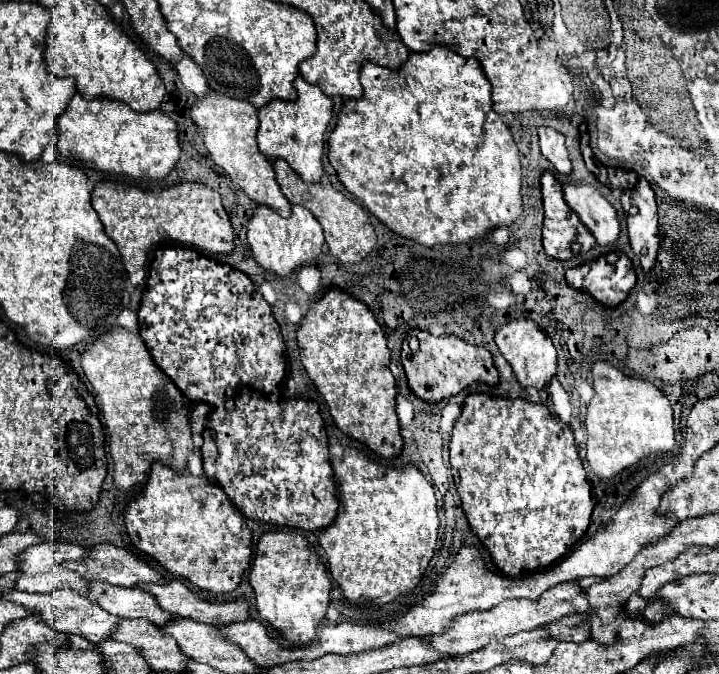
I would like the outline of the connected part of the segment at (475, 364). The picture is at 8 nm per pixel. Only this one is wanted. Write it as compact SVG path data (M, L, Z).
M412 329L408 335L416 335L420 341L418 351L410 351L410 347L402 347L402 365L404 373L408 377L408 387L424 401L438 403L450 395L460 393L472 383L486 383L496 385L498 383L498 371L494 367L492 355L478 345L470 345L464 339L456 335L430 335L428 331Z

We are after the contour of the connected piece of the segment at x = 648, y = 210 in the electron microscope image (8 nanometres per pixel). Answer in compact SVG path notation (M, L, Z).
M638 179L634 189L622 193L622 207L630 209L630 199L638 203L638 215L628 215L628 239L632 251L642 263L642 269L652 269L660 245L658 237L658 215L656 215L656 199L650 183L646 179Z

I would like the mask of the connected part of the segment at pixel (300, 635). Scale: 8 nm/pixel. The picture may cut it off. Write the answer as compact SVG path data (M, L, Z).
M294 531L264 533L258 541L248 579L256 593L258 613L264 621L270 621L272 627L290 641L310 643L316 639L316 625L326 615L330 603L330 579L304 535Z

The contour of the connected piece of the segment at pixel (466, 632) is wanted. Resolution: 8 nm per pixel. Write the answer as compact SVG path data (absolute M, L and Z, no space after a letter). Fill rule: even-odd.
M562 583L562 585L548 589L538 601L508 599L508 603L500 603L488 611L470 611L468 615L458 615L452 621L452 627L448 627L448 631L442 631L440 635L430 635L430 647L434 647L436 651L442 651L446 655L454 655L454 653L464 655L464 653L472 653L472 651L486 647L492 639L510 637L520 631L532 631L554 619L560 619L564 615L584 613L586 609L588 609L588 601L586 601L582 589L576 583Z

